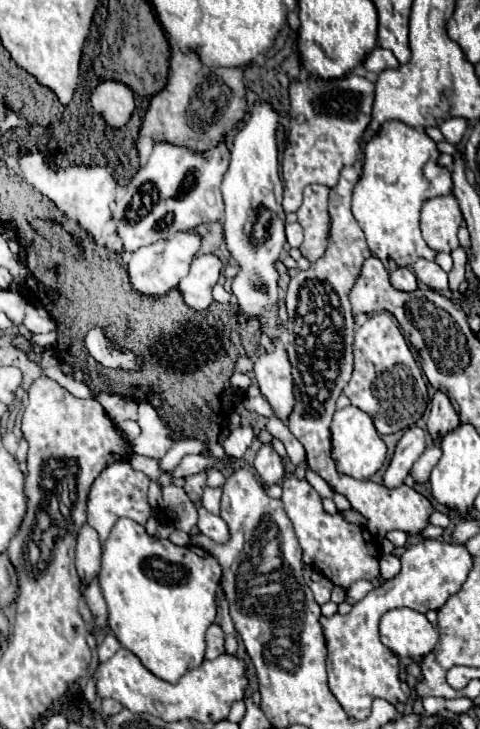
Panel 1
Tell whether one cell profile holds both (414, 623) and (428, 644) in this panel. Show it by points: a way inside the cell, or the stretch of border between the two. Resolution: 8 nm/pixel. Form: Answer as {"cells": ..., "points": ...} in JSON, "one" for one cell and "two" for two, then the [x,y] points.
{"cells":"one","points":[[414,637]]}

